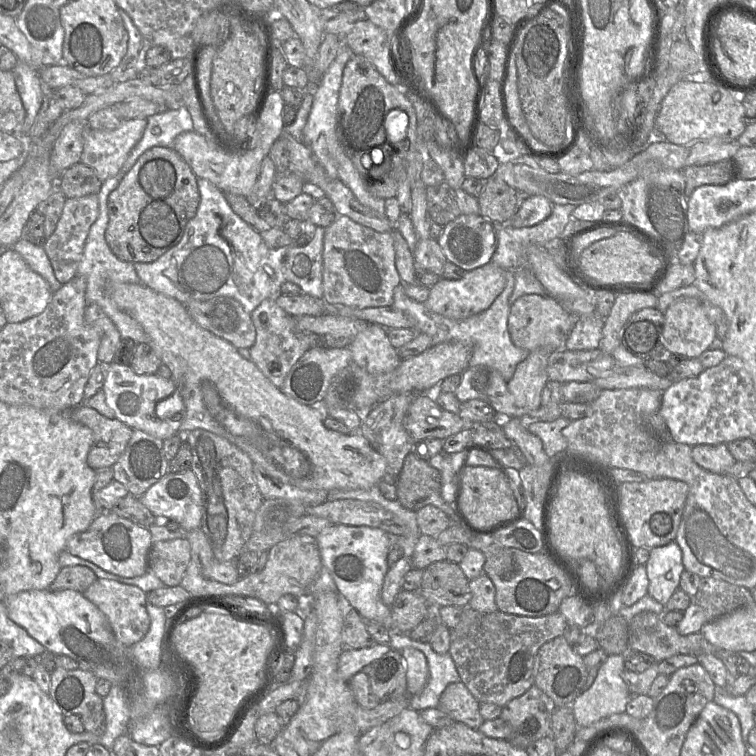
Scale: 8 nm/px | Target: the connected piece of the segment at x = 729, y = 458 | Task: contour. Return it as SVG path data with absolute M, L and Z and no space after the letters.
M725 443L694 445L691 455L700 467L716 474L725 474L727 469L736 462Z

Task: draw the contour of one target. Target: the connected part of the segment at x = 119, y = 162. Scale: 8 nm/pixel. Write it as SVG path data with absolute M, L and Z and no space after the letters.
M145 118L123 120L115 130L94 130L86 125L80 163L92 168L102 182L116 176L146 126Z

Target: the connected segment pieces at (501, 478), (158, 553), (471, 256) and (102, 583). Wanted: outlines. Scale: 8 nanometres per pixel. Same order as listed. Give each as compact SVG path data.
M462 463L461 471L463 479L460 506L473 526L488 527L516 514L515 495L518 496L517 488L516 486L511 486L506 475L497 467L468 466L467 463Z
M186 537L152 543L148 554L148 571L166 587L181 583L190 561L191 546Z
M461 214L443 227L437 242L448 262L470 272L491 261L497 247L497 226L480 214Z
M98 578L82 594L106 616L115 638L124 646L131 648L148 632L150 617L146 609L146 593L137 586Z

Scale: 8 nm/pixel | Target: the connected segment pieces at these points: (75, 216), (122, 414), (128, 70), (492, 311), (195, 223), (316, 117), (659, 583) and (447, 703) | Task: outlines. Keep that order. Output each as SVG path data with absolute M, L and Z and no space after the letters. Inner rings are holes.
M97 194L79 198L66 198L56 228L53 234L45 239L43 244L55 277L60 284L66 284L77 275L89 230L98 218L98 215L99 204Z
M115 362L110 364L102 387L106 404L114 412L116 419L133 430L142 430L161 440L177 435L184 420L185 410L174 413L173 410L167 411L167 418L159 418L155 413L158 403L168 399L175 390L176 385L172 379L162 378L157 374L138 375L129 365Z
M119 8L124 26L128 32L128 47L125 56L109 74L115 83L123 83L139 77L146 68L146 52L150 42L143 37L131 17Z
M522 265L515 270L505 270L505 276L505 288L491 306L481 313L463 320L446 318L427 309L424 303L410 299L405 294L402 282L394 290L392 306L409 316L413 321L414 329L418 333L428 335L434 345L444 342L457 342L467 345L472 351L468 367L479 365L491 367L508 382L513 377L517 365L525 360L529 354L527 350L515 346L510 338L508 331L510 306L523 295L547 295L547 292L527 265Z
M197 178L197 185L199 206L185 227L181 240L156 261L133 264L141 284L183 304L190 301L208 301L216 297L230 297L238 301L249 314L263 300L279 295L281 285L285 282L298 285L306 295L319 299L323 297L323 227L315 228L314 237L307 245L299 246L293 243L281 248L270 248L260 233L233 211L222 191L205 178Z
M342 44L336 58L330 64L317 86L311 86L313 91L313 103L307 123L303 129L303 143L308 146L317 160L325 167L331 177L340 179L354 194L357 200L364 205L369 203L378 209L380 199L373 196L367 189L364 179L361 177L353 162L346 155L338 138L338 102L342 84L343 71L346 64L353 56L349 46Z
M674 540L664 546L651 548L645 566L649 579L648 595L665 605L679 588L684 571L680 546Z
M462 681L449 684L440 697L437 706L455 722L478 729L484 722L480 714L480 703Z

